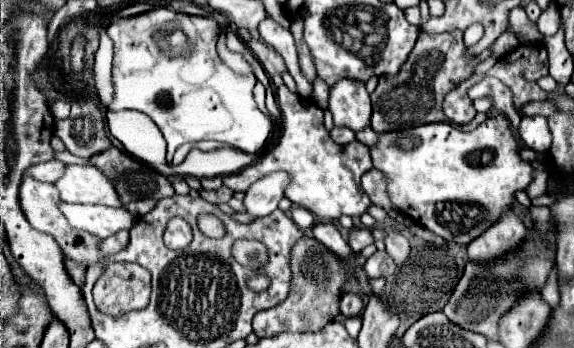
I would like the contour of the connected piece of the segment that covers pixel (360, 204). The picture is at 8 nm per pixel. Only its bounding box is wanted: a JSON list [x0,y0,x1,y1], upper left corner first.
[223,86,373,220]

